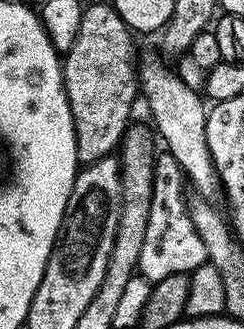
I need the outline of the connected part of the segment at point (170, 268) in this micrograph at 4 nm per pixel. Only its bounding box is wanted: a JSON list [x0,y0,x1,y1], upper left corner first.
[137,152,207,283]

